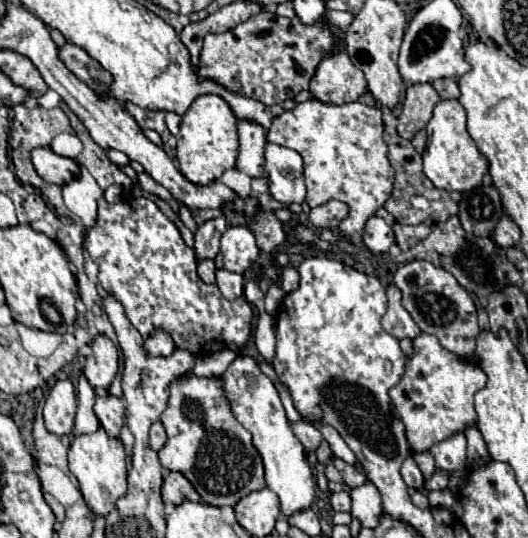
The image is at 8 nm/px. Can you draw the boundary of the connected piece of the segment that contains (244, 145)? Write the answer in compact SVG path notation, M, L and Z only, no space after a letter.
M239 121L239 155L235 167L249 177L267 177L263 167L265 145L267 133L261 125L251 121Z

